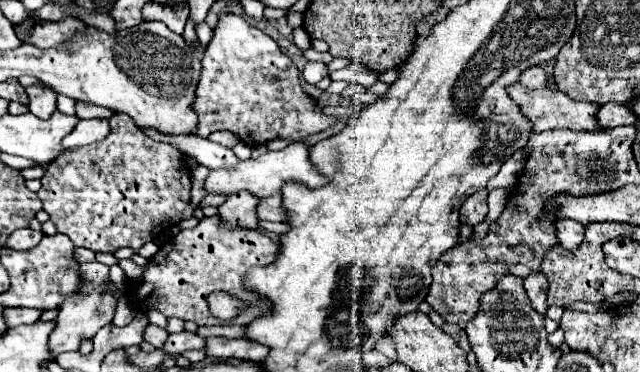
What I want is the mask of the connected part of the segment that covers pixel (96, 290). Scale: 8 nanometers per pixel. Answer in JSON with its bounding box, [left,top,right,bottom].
[49,262,115,356]

